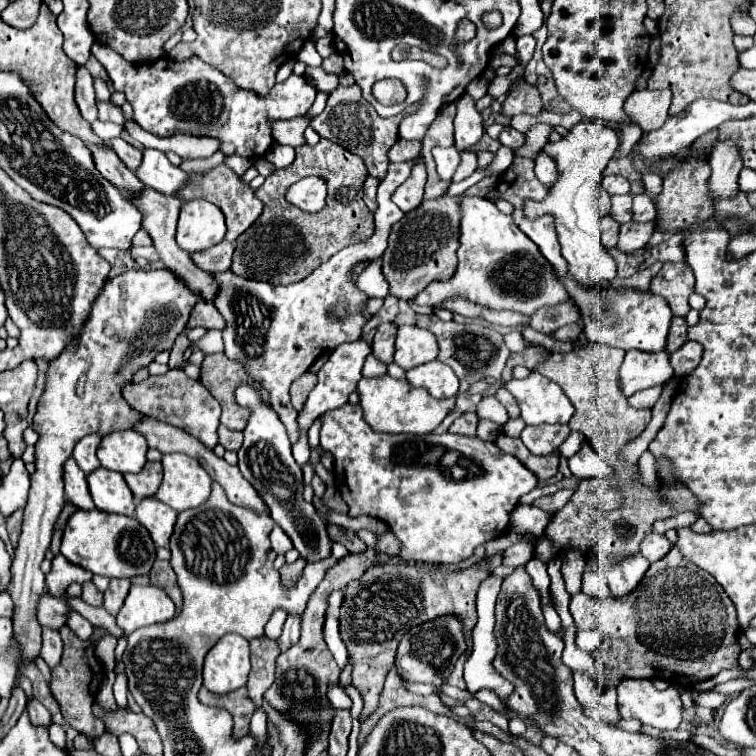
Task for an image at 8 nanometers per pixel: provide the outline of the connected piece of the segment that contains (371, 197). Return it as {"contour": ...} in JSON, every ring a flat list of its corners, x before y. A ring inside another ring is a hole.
{"contour":[[367,178,365,180,365,204,371,208,371,210,377,210,377,200,375,200,375,194,377,194,377,178]]}

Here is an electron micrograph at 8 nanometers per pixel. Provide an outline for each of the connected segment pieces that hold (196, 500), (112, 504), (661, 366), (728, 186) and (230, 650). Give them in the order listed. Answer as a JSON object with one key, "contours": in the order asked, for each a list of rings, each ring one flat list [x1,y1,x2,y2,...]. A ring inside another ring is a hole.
{"contours":[[[163,454,163,484,157,500,177,512,201,506,211,494,211,476,193,458,185,454]],[[97,468,87,476,87,482,93,502,99,510,133,516,135,496,131,494,129,486,123,482,123,474,107,468]],[[629,350,625,352,625,360,619,370,621,390,625,396,633,396,639,390,651,386,663,386,673,376,673,368,669,364,669,354,663,352,641,352]],[[717,140,709,154,709,164,713,170,709,180,711,198,719,200,719,198,735,196,739,192,737,176,743,168,737,146,731,140]],[[225,634,205,656,203,686,227,694,245,686,249,676,249,642,239,634]]]}

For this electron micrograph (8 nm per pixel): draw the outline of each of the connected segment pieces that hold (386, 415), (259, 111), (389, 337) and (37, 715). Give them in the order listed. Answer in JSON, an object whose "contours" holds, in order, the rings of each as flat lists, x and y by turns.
{"contours":[[[383,374,379,378,361,378,357,392,361,398,359,404,363,408,363,418,375,432,429,434,455,406,455,396,449,400,435,400,433,396,425,394,425,388,413,388,407,380,397,380,389,374]],[[95,40,91,52,109,72,115,90,125,94,143,130,155,136,211,136,221,142,221,152,225,156,239,154,245,158,261,158,273,144,271,120,303,116,317,96,317,90,307,78,297,74,291,74,283,84,275,84,269,96,259,98,249,90,241,90,223,72,201,62,197,56,187,62,165,62,165,66,153,66,153,62,133,64,99,40]],[[385,322,377,328,375,338,373,338,373,354,385,362,391,364,393,362,393,354,395,354,395,336,397,336,397,326,393,322]],[[33,700,27,710,29,710,29,718,31,718,33,726,51,726,51,714,47,712,47,708,41,702]]]}

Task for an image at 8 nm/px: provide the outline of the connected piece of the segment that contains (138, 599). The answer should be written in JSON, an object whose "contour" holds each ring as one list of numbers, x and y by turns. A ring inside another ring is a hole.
{"contour":[[131,586,129,596,123,608,117,614,117,624,125,630,125,634,149,626,171,620,175,614,173,600,157,586]]}

